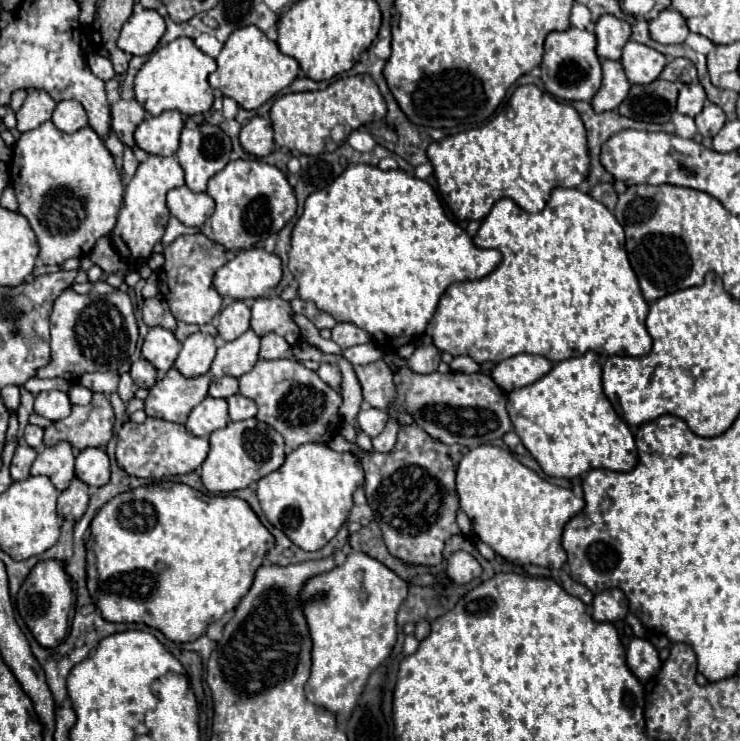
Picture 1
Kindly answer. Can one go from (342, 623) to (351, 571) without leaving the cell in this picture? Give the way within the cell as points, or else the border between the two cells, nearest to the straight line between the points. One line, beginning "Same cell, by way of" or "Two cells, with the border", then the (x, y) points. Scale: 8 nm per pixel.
Same cell, by way of (352, 597)

